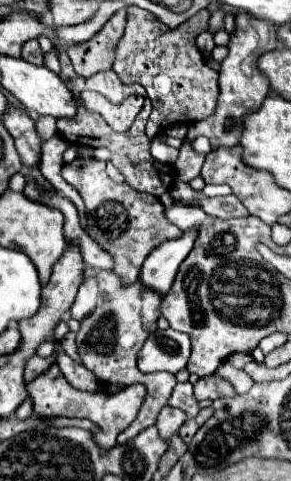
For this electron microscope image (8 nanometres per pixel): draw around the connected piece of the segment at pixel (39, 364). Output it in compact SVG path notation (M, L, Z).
M56 352L50 354L48 358L42 358L42 356L34 354L34 356L28 358L28 362L26 362L26 368L24 368L24 380L26 380L26 382L34 380L36 376L44 374L44 372L46 372L50 366L54 366L54 364L56 364Z

